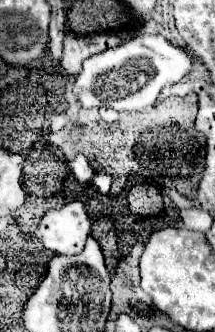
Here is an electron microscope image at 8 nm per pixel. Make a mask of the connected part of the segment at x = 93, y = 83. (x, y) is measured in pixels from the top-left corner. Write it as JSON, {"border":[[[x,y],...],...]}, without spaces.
{"border":[[[135,36],[123,44],[103,50],[83,62],[73,94],[85,108],[113,108],[117,112],[143,112],[155,104],[159,92],[179,82],[191,70],[189,54],[163,36]]]}

